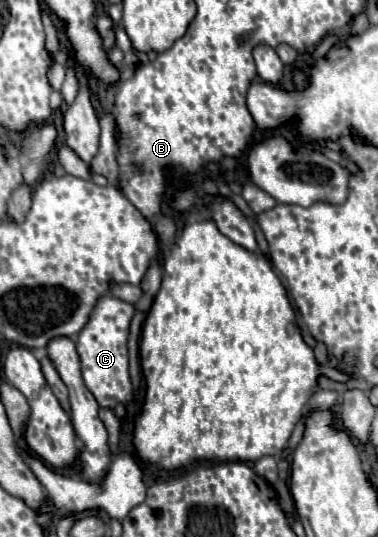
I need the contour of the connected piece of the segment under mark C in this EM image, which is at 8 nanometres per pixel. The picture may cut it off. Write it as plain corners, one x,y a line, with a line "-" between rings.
103,296
103,300
99,300
99,304
95,306
95,312
91,314
91,320
77,336
77,354
81,356
83,382
101,408
113,410
117,404
127,404
131,400
127,340
133,316
135,316
133,304
113,296

